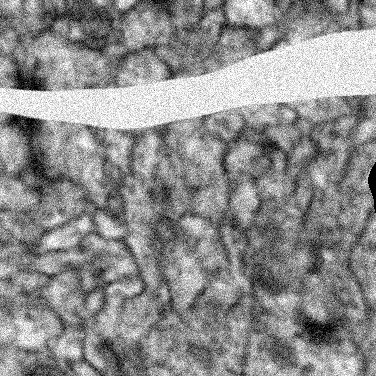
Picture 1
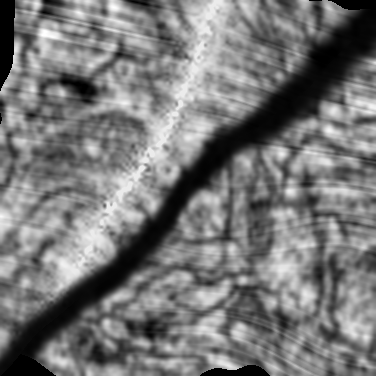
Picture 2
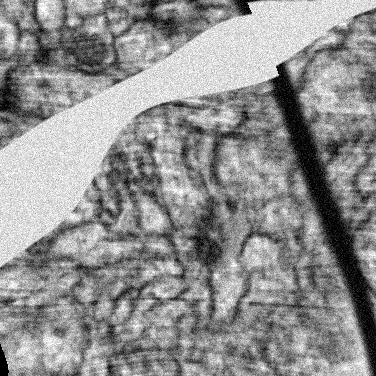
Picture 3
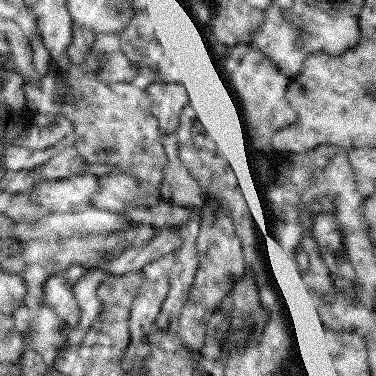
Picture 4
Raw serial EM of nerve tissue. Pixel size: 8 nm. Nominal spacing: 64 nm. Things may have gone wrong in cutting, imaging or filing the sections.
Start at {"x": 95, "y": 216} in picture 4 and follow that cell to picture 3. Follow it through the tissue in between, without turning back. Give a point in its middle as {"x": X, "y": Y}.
{"x": 95, "y": 254}

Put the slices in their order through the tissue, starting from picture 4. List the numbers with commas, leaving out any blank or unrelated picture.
4, 3, 1, 2

